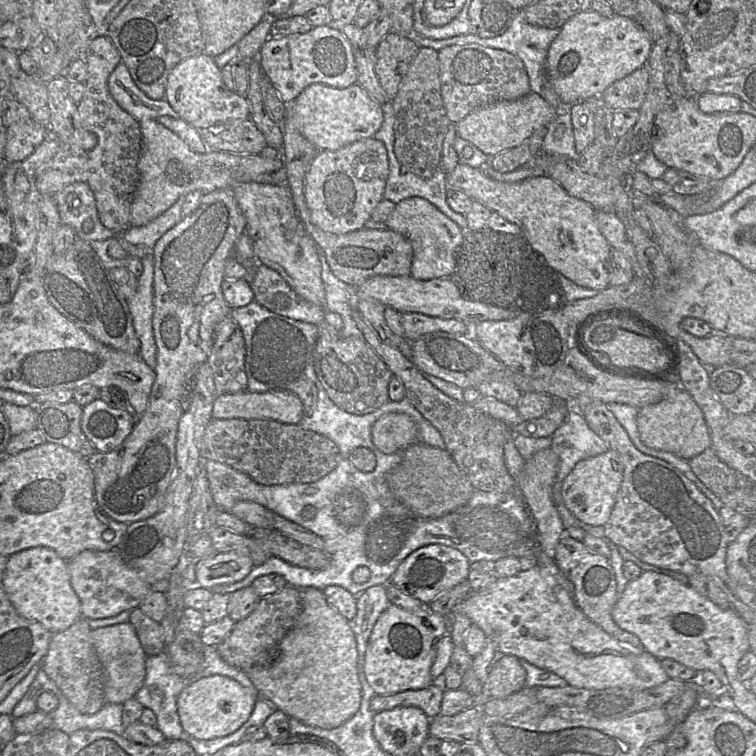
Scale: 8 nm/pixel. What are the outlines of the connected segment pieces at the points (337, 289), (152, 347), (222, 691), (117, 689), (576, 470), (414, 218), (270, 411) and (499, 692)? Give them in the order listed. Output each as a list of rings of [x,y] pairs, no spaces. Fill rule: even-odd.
[[[316,244],[316,251],[321,262],[321,277],[325,287],[326,311],[339,314],[343,320],[343,329],[340,334],[343,337],[364,339],[354,318],[353,310],[357,308],[357,298],[354,296],[354,288],[340,280],[330,268],[323,249]]]
[[[153,254],[141,259],[143,273],[140,275],[139,286],[134,297],[127,299],[133,318],[133,325],[140,340],[140,357],[152,369],[157,365],[157,346],[153,332],[154,313],[154,258]]]
[[[224,675],[198,678],[189,683],[177,699],[177,713],[183,729],[192,737],[209,740],[238,730],[250,717],[258,697],[236,680]]]
[[[120,623],[102,628],[92,629],[91,639],[104,671],[104,697],[106,703],[123,704],[133,698],[142,687],[145,679],[144,652],[134,626]]]
[[[615,450],[578,462],[562,483],[566,508],[580,521],[603,526],[609,519],[623,481],[622,461]]]
[[[413,196],[396,204],[384,222],[388,229],[405,236],[413,247],[411,276],[417,280],[449,278],[455,268],[454,250],[463,239],[464,230],[427,199]]]
[[[287,391],[225,392],[216,397],[212,417],[269,419],[285,424],[299,424],[303,417],[303,404],[297,395]]]
[[[503,655],[489,670],[482,693],[486,693],[490,699],[510,696],[525,687],[526,675],[520,659]]]

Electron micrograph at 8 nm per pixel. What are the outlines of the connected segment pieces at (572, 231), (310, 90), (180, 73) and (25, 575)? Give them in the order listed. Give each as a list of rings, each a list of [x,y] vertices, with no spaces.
[[[459,163],[452,172],[446,173],[446,183],[448,189],[462,191],[517,224],[549,265],[578,286],[599,292],[609,287],[607,262],[612,248],[597,225],[596,209],[570,195],[549,175],[505,182],[493,179],[480,168]]]
[[[316,83],[305,88],[295,100],[287,103],[285,120],[290,121],[319,151],[336,151],[355,141],[374,137],[383,124],[383,109],[359,83],[347,88],[334,88]]]
[[[205,52],[181,61],[171,71],[165,99],[180,118],[199,130],[223,126],[236,120],[250,118],[250,105],[246,95],[240,95],[225,85],[221,69]]]
[[[37,546],[9,556],[3,585],[18,614],[39,622],[53,634],[68,629],[83,618],[80,599],[71,586],[68,561],[50,548]]]

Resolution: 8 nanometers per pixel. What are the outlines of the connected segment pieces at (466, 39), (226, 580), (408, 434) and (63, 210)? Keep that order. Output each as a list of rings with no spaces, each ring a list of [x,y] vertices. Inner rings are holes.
[[[516,10],[509,28],[502,35],[492,38],[482,38],[475,33],[468,33],[445,39],[430,39],[416,33],[415,30],[414,32],[412,32],[412,35],[408,35],[407,37],[416,41],[416,43],[418,43],[420,47],[430,47],[435,49],[436,51],[440,51],[442,48],[451,45],[466,44],[479,44],[482,46],[505,50],[520,58],[524,63],[529,76],[531,91],[538,93],[540,96],[542,96],[551,106],[553,106],[557,110],[557,114],[564,114],[566,110],[569,111],[572,108],[572,104],[565,104],[561,101],[561,99],[547,80],[545,72],[545,63],[549,46],[552,41],[557,37],[559,32],[560,28],[546,28],[529,24],[525,20],[523,10]]]
[[[234,552],[215,553],[195,561],[196,585],[211,589],[216,585],[233,584],[244,579],[254,567],[251,559]]]
[[[387,413],[374,423],[371,435],[374,445],[380,452],[395,454],[416,443],[418,428],[407,414]]]
[[[81,182],[71,184],[58,192],[55,203],[61,224],[71,227],[75,235],[83,241],[103,241],[115,235],[124,236],[124,233],[115,234],[102,224],[93,192]],[[75,196],[79,199],[78,206],[73,206],[72,197]],[[72,207],[73,213],[78,217],[71,213]]]

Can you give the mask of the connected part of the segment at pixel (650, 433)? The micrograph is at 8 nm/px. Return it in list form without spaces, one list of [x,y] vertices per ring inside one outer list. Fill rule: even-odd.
[[[682,388],[661,402],[639,409],[637,426],[646,446],[673,453],[687,461],[711,447],[711,436],[704,415],[691,395]]]

